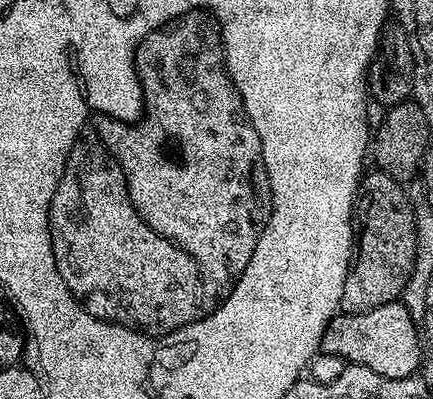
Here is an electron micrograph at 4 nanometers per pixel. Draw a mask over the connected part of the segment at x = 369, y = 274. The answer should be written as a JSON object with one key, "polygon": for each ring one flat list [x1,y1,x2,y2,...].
{"polygon":[[371,176,363,189,362,202,363,235,354,242,342,291,340,308,346,314,395,303,401,297,416,261,417,232,406,192,400,192,383,176]]}

